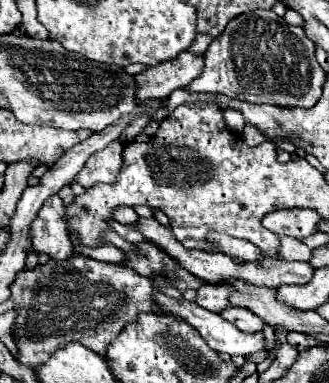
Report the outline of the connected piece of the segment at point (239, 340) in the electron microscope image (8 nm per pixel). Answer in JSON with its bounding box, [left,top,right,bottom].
[153,290,263,356]

